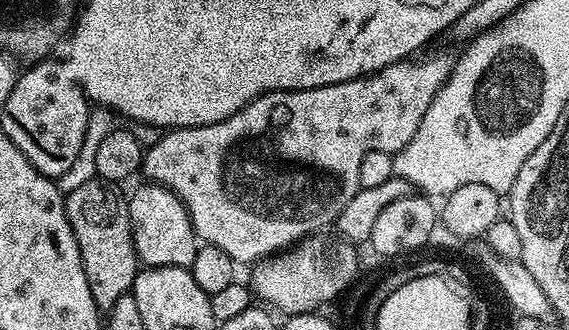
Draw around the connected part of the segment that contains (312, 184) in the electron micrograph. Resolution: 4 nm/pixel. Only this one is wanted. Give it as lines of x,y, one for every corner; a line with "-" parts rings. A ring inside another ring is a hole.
430,54
427,58
417,58
393,62
390,66
385,66
378,71
377,74
353,78
340,84
317,86
311,90
273,90
260,95
259,98
253,98
248,105
240,108
240,112
236,112
216,124
167,129
163,133
166,135
156,139
151,146
149,143
148,149
143,153
141,177
146,177
143,179
147,183
165,186
184,203
192,228
205,245
220,248
220,252
228,252
228,256
236,264
260,262
299,243
307,236
317,235
321,226
326,226
329,222
331,225
337,220
340,212
348,204
348,200
352,200
352,196
356,196
356,192
360,188
360,160
364,160
364,156
368,156
368,152
375,150
395,155
407,146
412,140
412,136
416,136
416,128
420,128
420,120
424,120
424,112
428,112
428,104
432,104
436,92
440,92
440,88
454,71
455,64
455,59
449,58
446,54

